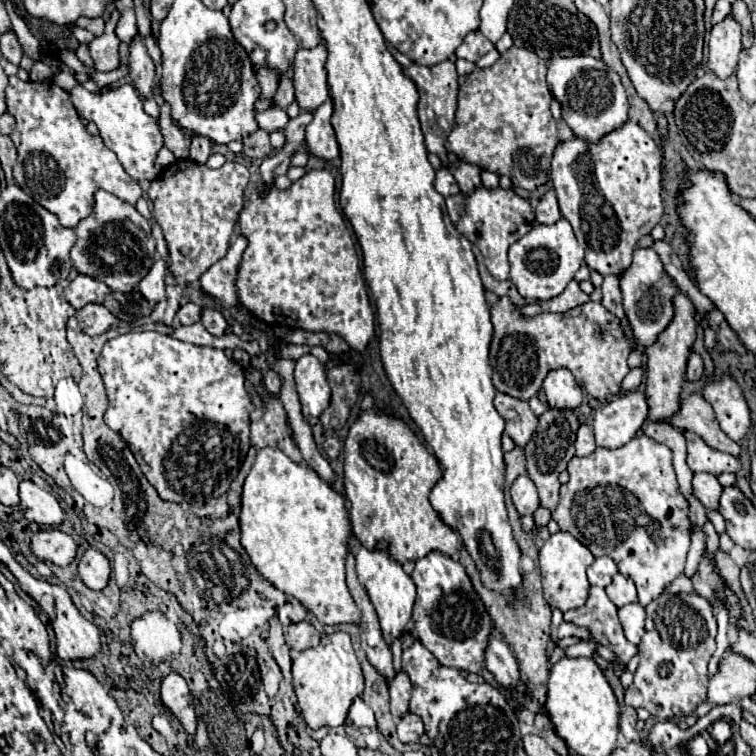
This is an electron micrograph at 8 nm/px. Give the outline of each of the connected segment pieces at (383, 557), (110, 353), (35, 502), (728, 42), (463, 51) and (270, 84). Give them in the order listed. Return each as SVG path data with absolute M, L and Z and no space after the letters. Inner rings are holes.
M378 546L378 550L374 550L374 552L360 548L356 554L356 574L358 574L360 584L366 588L370 602L374 604L374 608L378 612L380 630L382 630L386 644L392 644L396 638L402 636L402 632L406 630L406 626L412 618L412 606L414 606L414 598L416 598L416 588L414 588L412 578L402 570L402 566L398 562L394 562L388 556L384 546Z
M128 332L106 342L98 356L98 370L108 392L104 422L128 444L162 500L204 504L230 488L250 448L250 412L254 410L238 362L228 360L220 348L196 346L158 332Z
M20 480L18 506L22 508L24 516L36 524L58 526L64 520L64 510L60 508L58 500L44 488L36 486L32 480Z
M726 16L726 20L712 26L708 42L708 70L718 78L728 78L736 70L740 50L740 24L732 16Z
M470 32L466 38L464 38L464 42L462 42L462 46L458 48L458 52L456 52L456 56L458 58L464 58L464 60L470 60L470 62L478 62L486 52L490 52L494 48L494 44L482 34L482 32Z
M260 68L256 74L258 82L260 82L260 92L262 92L262 100L272 100L278 88L278 72L270 70L270 68Z

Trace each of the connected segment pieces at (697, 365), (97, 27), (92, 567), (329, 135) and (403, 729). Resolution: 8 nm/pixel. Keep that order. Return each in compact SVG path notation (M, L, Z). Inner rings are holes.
M692 354L692 366L688 366L686 380L688 380L688 382L696 382L696 380L700 380L700 376L702 376L702 370L704 370L702 358L700 358L698 354Z
M80 16L76 20L76 26L90 30L94 36L102 36L102 32L104 32L104 20L102 18L86 18L86 16Z
M90 548L78 562L78 574L88 588L102 590L110 578L110 562L102 552Z
M326 100L326 104L322 104L316 110L312 122L306 128L306 146L310 154L322 160L332 160L340 154L332 124L330 124L330 116L332 116L332 104L330 100Z
M406 714L402 716L400 724L398 724L398 738L400 742L408 744L408 742L418 742L418 738L424 734L424 724L418 716L414 714Z

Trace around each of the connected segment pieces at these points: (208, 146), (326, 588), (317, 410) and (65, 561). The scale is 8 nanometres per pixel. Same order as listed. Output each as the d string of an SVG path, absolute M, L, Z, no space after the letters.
M194 136L190 144L190 160L198 164L206 164L210 154L212 154L212 140L206 136Z
M276 448L260 450L244 482L240 530L242 530L242 546L248 552L252 564L280 592L300 600L302 606L310 610L322 624L360 622L360 610L346 588L346 572L344 572L352 540L346 500L332 486L328 486L312 468L292 462L284 452Z
M304 354L296 362L294 378L304 418L320 416L330 404L330 386L326 382L326 372L322 364L312 354Z
M56 528L34 532L30 548L34 556L56 566L68 566L76 558L76 542Z

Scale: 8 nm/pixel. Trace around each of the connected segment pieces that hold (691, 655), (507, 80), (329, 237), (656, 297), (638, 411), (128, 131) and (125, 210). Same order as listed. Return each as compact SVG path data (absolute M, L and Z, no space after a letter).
M660 594L646 606L646 634L638 644L640 664L634 682L624 694L624 702L644 708L658 720L678 720L696 710L706 700L706 666L716 650L716 618L710 602L698 594Z
M512 46L494 66L460 76L456 126L448 136L448 150L462 162L508 176L518 188L536 190L550 180L550 162L558 146L558 128L550 114L550 102L546 60L526 48Z
M312 170L288 190L270 188L262 200L254 200L254 196L258 196L258 190L246 198L238 216L238 232L248 238L236 282L240 302L268 326L282 324L308 332L334 332L354 350L362 352L374 336L374 312L368 302L352 236L334 202L334 176L328 170Z
M654 248L634 250L630 268L620 274L620 290L622 290L622 306L636 340L642 346L652 346L658 340L660 332L666 330L666 326L674 318L674 296L678 292L676 282L664 270L664 264L660 256L654 252Z
M642 390L614 398L594 414L594 438L600 448L620 448L636 436L636 430L648 418L648 404Z
M78 84L70 90L70 100L74 106L78 106L78 114L82 118L98 126L104 144L118 156L120 164L134 180L154 180L158 176L154 162L160 148L164 146L164 136L158 128L158 122L150 114L144 112L140 94L136 92L132 84L106 90L100 96L94 96L84 86Z
M96 190L92 214L80 220L74 232L76 244L72 246L72 262L76 272L104 282L110 290L130 292L156 260L156 240L150 222L132 204L106 190Z

